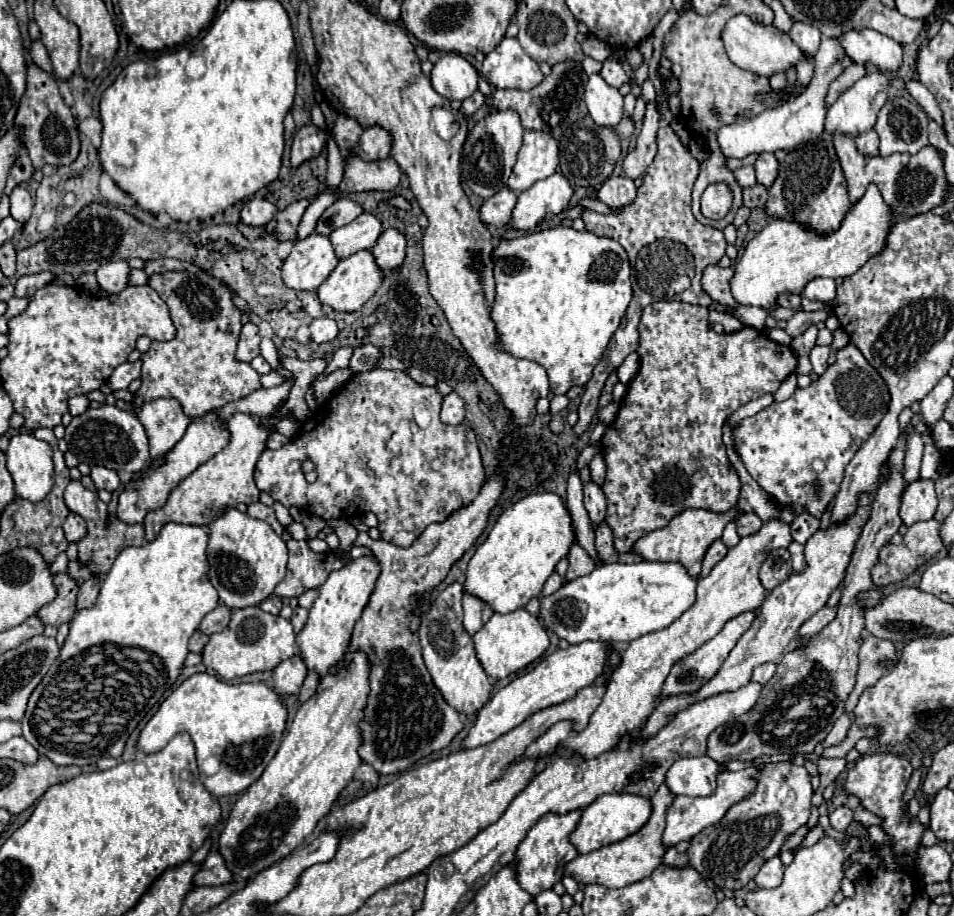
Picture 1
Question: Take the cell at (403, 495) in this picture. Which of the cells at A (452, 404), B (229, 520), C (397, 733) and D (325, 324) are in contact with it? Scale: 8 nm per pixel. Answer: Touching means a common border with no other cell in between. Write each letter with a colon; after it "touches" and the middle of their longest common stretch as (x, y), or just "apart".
A: touches (442, 420)
B: apart
C: touches (432, 523)
D: apart

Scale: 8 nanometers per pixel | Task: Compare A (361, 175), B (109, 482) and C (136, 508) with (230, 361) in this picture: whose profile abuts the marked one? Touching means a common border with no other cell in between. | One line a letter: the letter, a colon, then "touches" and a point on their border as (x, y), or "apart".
A: apart
B: apart
C: touches (205, 413)

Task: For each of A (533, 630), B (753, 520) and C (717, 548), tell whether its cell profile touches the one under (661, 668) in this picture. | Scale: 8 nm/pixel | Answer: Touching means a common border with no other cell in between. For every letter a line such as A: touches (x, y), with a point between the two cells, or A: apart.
A: apart
B: touches (754, 532)
C: touches (715, 565)

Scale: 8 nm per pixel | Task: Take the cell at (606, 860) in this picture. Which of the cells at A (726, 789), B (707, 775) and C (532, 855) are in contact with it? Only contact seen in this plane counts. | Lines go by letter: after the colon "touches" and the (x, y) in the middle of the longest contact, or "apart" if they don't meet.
A: touches (665, 824)
B: touches (670, 790)
C: touches (569, 862)

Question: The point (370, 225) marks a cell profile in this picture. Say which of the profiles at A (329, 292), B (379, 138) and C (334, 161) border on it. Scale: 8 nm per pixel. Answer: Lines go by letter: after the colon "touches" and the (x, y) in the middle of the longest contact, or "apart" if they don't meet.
A: touches (355, 252)
B: apart
C: apart

